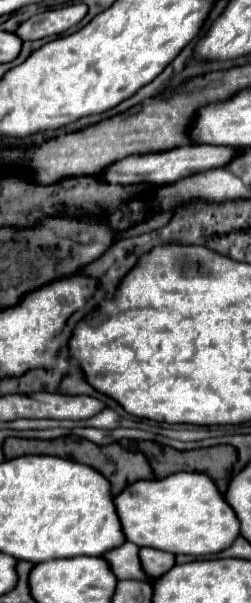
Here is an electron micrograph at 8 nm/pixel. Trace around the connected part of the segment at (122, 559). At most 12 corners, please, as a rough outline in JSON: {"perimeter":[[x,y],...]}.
{"perimeter":[[126,541],[104,559],[118,579],[154,579],[144,573],[138,545]]}

